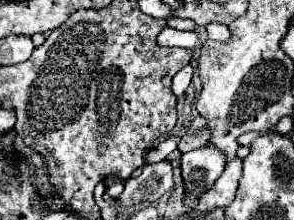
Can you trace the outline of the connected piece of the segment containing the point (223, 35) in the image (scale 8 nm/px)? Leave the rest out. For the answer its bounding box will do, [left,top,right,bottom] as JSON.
[207,23,231,43]

